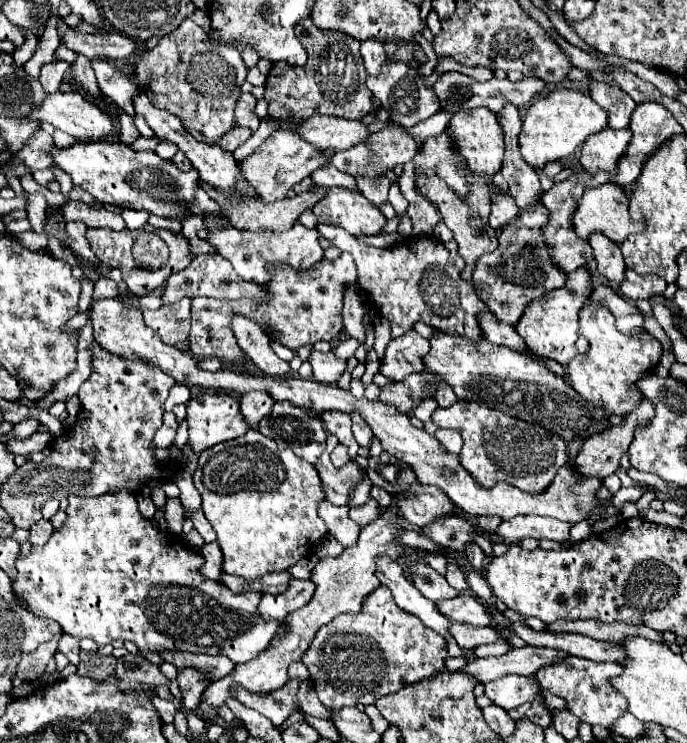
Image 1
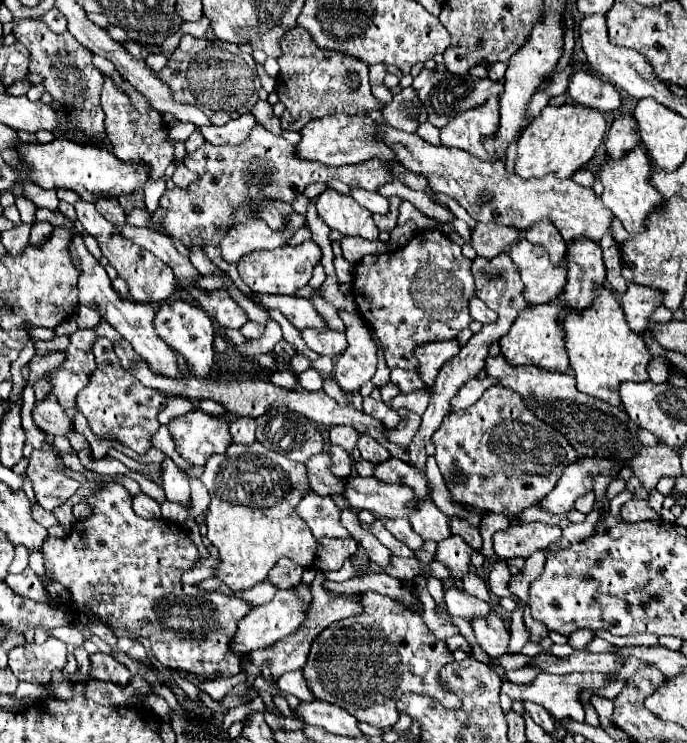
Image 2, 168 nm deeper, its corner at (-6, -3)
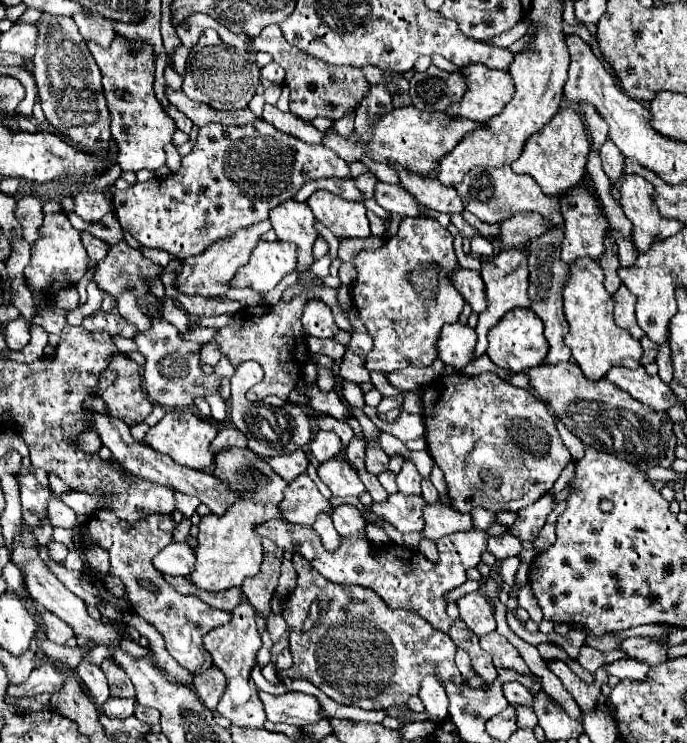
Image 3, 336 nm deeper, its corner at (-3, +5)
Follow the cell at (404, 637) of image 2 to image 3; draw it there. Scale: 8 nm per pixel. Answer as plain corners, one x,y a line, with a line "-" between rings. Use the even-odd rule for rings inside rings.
293,555
295,569
299,573
297,587
289,595
289,609
285,613
285,621
293,627
291,633
291,655
293,655
293,667
287,671
279,671
279,677
299,677
307,679
319,689
323,689
333,701
343,705
359,705
361,709
381,709
387,711
391,707
401,707
407,703
409,697
419,693
419,685
423,677
435,677
437,681
457,681
457,685
463,683
463,677
459,669
455,667
455,643
441,631
427,625
427,621
413,611
405,609
389,609
377,593
369,589
361,589
359,585
333,585
331,581
325,581
307,559
301,555
-
319,599
321,601
321,615
317,625
301,633
301,625
305,619
305,613
309,605

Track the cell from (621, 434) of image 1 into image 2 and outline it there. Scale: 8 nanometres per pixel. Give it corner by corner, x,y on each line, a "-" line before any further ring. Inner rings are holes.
578,457
576,463
572,463
564,477
558,481
558,485
540,501
540,509
550,515
564,515
574,507
574,501
592,489
592,477
594,473
606,473
612,469
620,469
620,463
614,463
612,459
586,459

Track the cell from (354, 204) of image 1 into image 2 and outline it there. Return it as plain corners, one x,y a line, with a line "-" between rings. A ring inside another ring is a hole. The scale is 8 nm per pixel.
328,189
316,199
316,211
330,229
340,231
342,235
358,235
368,241
378,239
380,231
372,221
372,213
348,195

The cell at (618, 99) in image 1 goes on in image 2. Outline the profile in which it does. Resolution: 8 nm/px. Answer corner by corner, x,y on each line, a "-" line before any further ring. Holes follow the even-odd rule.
618,113
606,135
606,155
610,159
622,159
630,149
636,147
636,141
640,141
640,135
636,133
634,115

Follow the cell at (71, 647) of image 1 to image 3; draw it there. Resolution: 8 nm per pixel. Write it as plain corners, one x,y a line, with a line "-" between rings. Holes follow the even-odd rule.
81,659
81,663
75,669
77,669
77,675
81,677
81,683
91,693
95,705
101,707
105,703
105,699
109,697
109,685
107,685
107,679
105,679
105,673
101,671
101,667
87,659

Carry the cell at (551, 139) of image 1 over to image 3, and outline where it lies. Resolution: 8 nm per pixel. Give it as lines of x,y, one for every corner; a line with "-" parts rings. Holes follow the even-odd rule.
559,109
553,119
537,133
533,133
523,147
523,153
519,155
519,159
515,159
511,163
511,169
515,173
523,173
523,175
531,175
545,193
553,195
553,193
563,193
565,189
575,187
587,167
587,157
589,157
591,145
589,145
589,135
583,123
583,117
571,109

